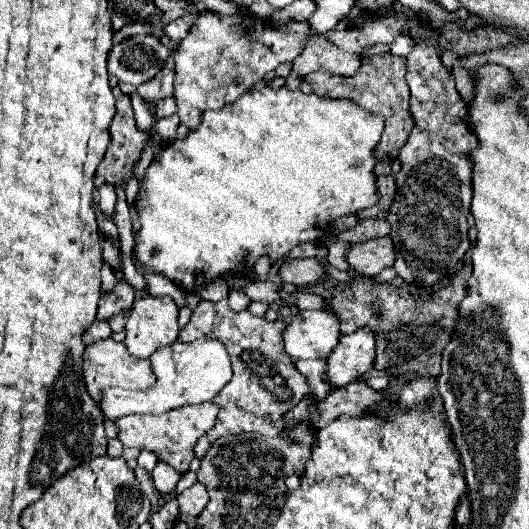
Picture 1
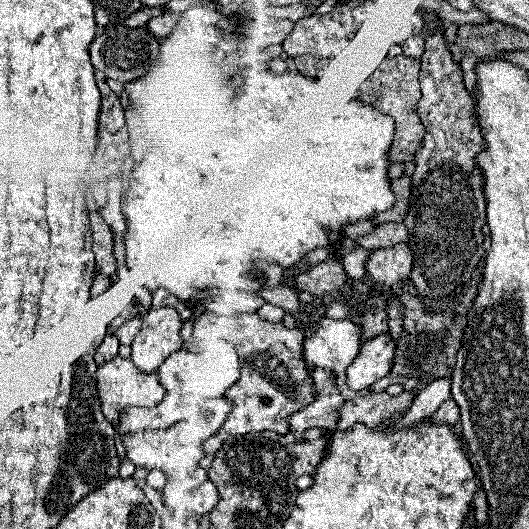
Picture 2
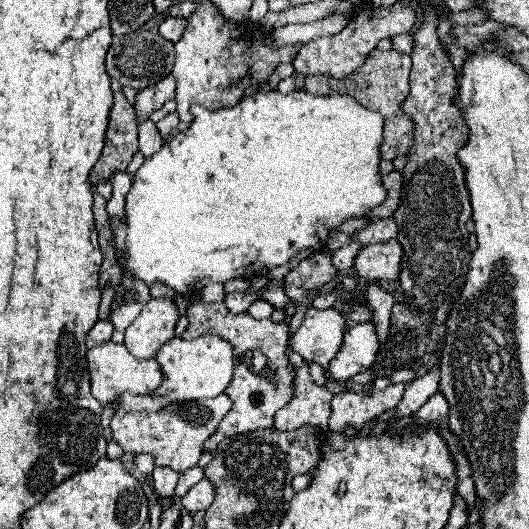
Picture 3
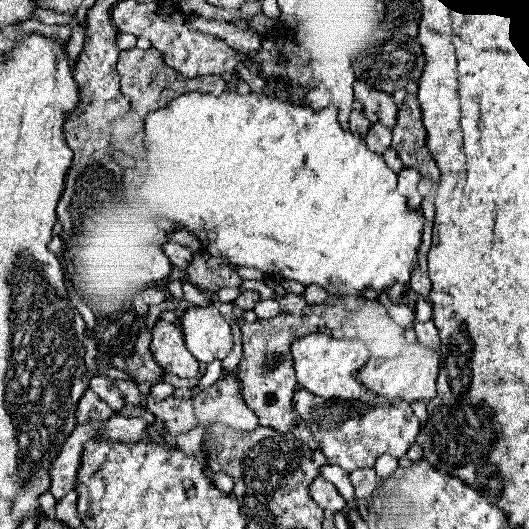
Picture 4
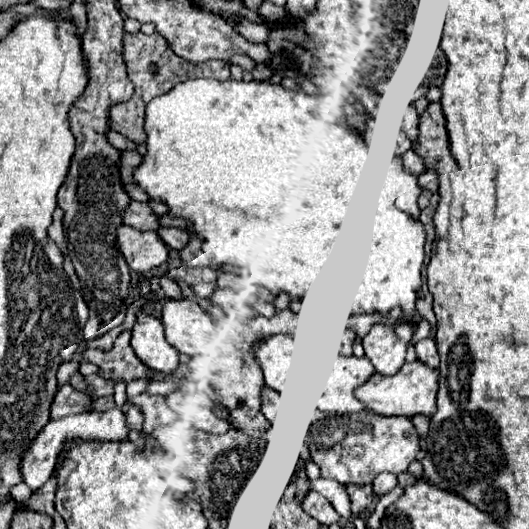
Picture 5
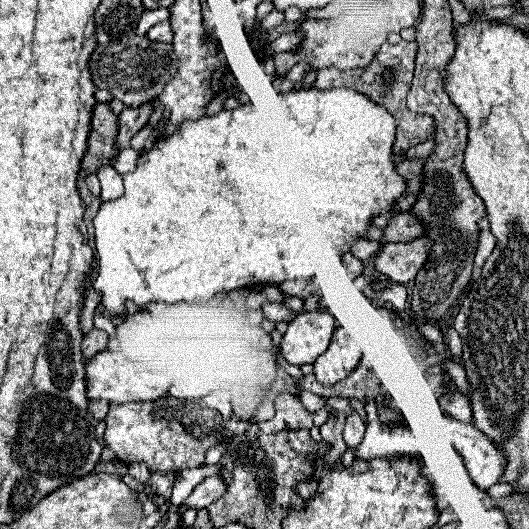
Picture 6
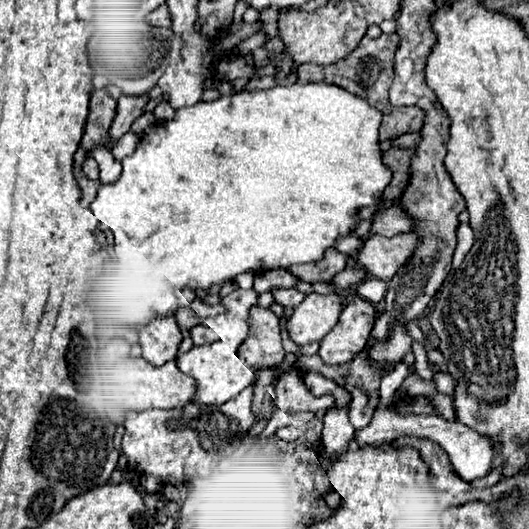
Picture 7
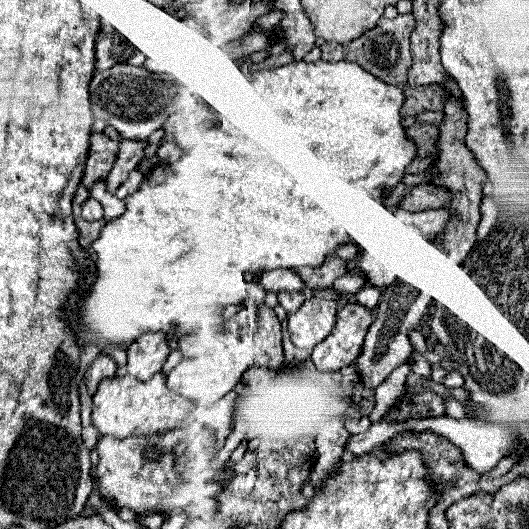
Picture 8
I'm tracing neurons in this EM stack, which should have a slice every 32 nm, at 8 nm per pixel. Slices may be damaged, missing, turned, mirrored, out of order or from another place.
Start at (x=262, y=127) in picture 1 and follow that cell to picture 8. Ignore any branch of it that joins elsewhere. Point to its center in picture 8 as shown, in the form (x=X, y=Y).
(x=237, y=185)

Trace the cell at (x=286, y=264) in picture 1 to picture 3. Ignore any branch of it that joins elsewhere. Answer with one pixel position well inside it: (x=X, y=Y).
(x=318, y=271)

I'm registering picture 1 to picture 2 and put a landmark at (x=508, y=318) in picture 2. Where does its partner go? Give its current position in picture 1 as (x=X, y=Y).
(x=495, y=314)

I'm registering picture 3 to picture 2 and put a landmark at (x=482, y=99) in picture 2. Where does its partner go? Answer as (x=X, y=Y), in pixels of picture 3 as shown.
(x=472, y=97)

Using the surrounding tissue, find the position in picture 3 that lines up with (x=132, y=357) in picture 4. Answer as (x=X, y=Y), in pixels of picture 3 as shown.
(x=396, y=357)

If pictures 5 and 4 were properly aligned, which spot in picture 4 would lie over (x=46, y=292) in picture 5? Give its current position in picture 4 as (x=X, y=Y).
(x=45, y=307)

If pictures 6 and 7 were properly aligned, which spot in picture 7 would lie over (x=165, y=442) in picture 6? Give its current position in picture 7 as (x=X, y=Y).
(x=177, y=452)

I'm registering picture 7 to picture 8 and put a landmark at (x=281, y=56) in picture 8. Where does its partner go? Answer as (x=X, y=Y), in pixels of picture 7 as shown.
(x=259, y=81)

